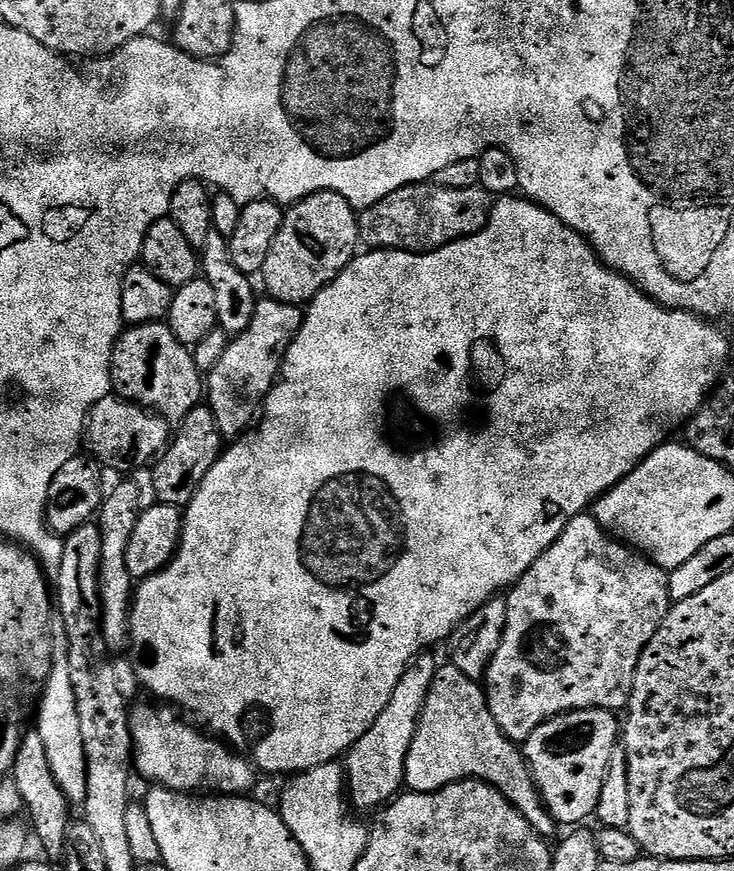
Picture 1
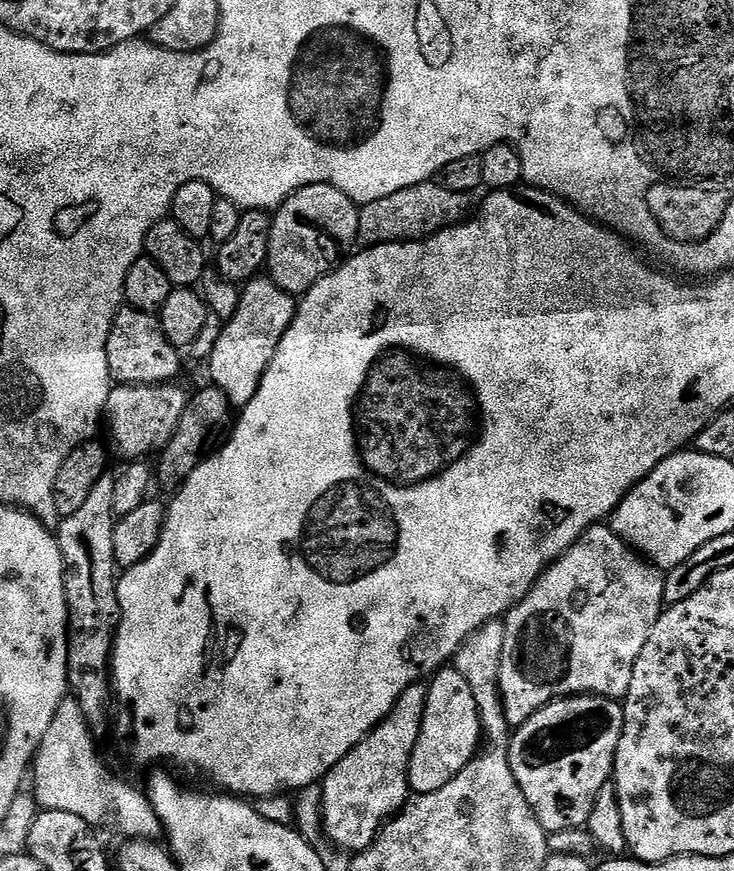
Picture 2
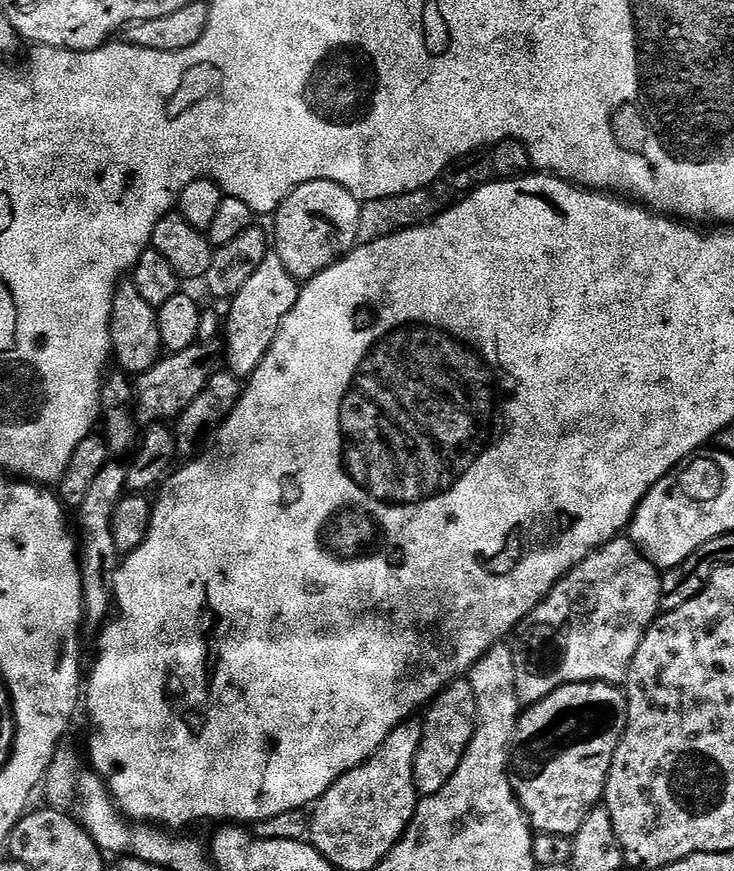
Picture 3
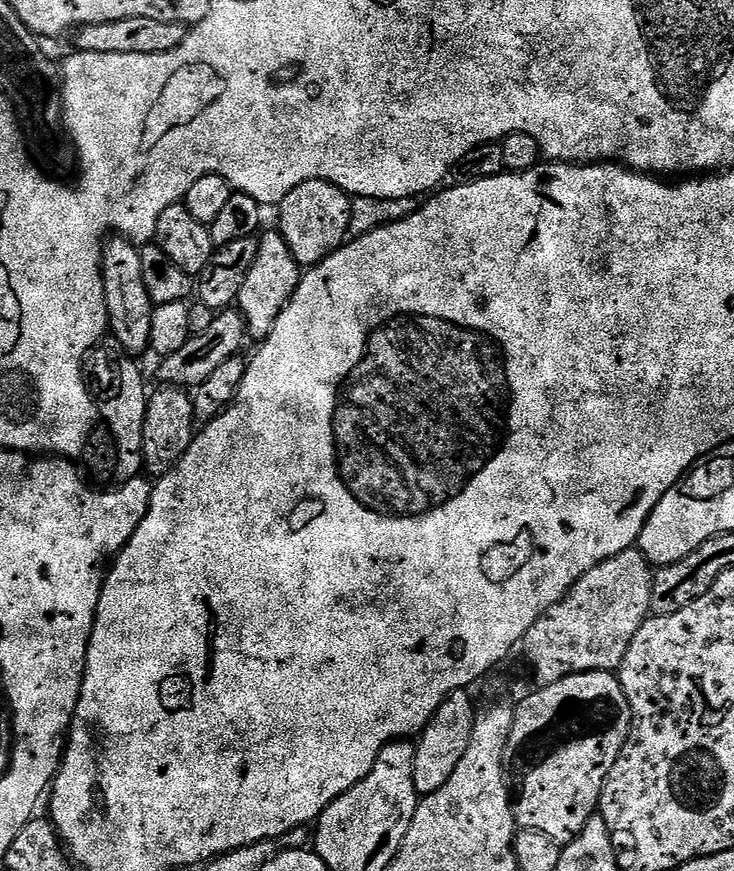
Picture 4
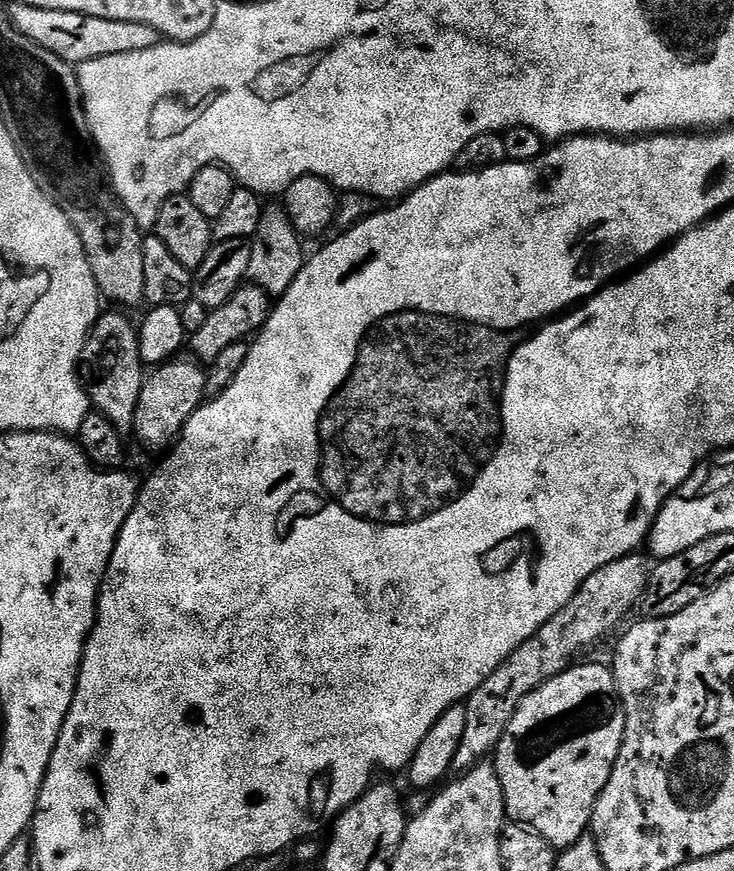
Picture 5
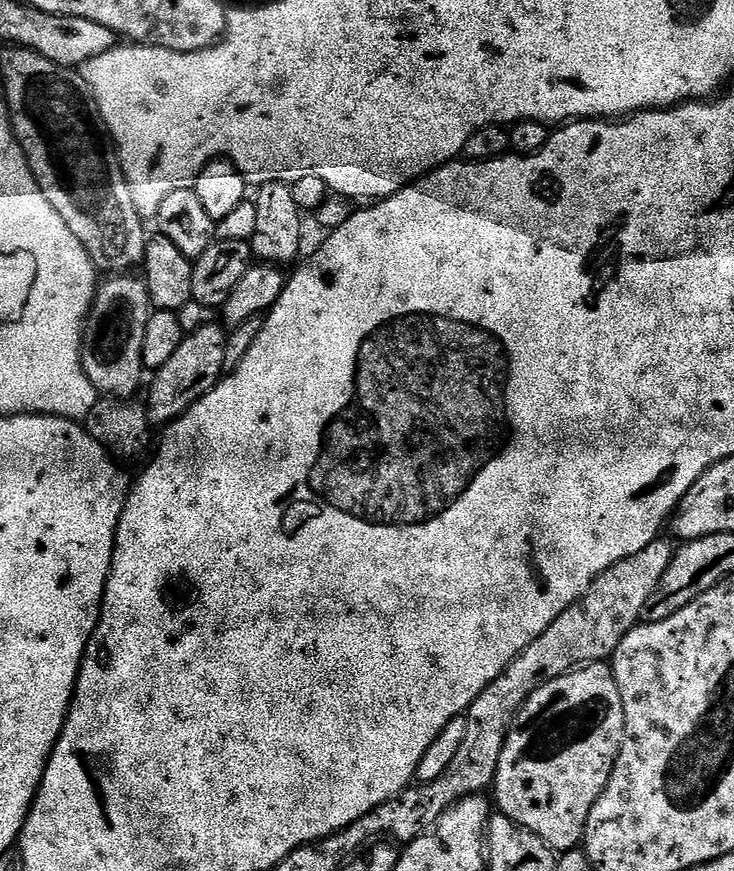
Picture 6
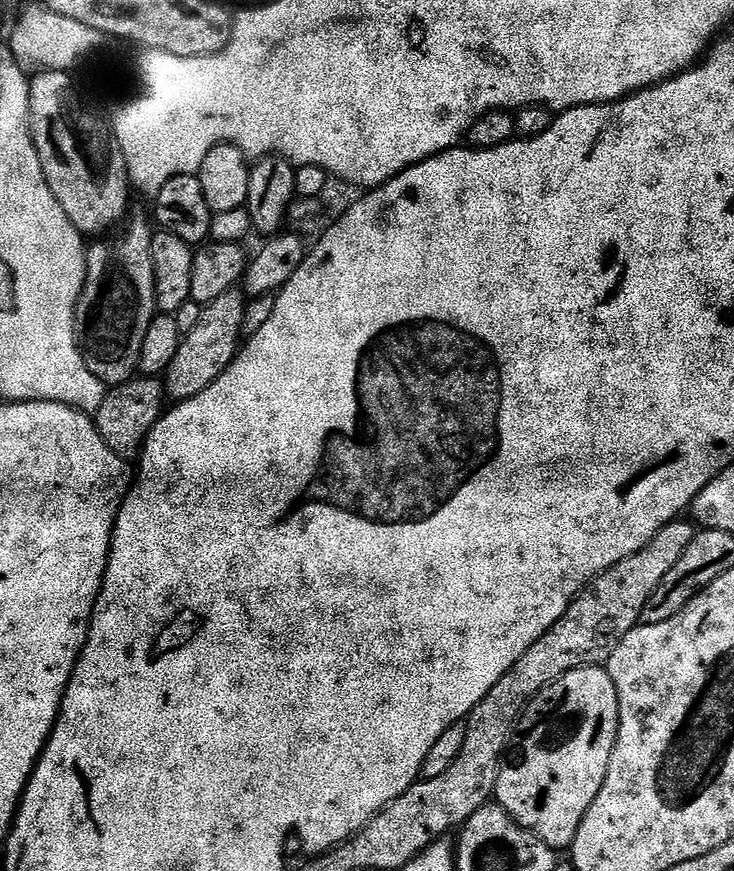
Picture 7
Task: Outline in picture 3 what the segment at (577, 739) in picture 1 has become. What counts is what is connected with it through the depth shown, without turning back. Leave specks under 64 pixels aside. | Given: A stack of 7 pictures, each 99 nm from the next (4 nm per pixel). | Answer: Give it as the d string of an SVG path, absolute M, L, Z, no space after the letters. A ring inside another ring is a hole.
M600 680L567 684L521 711L512 739L510 775L512 788L524 807L529 824L536 832L575 837L578 826L586 822L586 814L590 814L590 810L594 810L603 801L610 766L614 762L620 739L624 737L627 721L627 695L617 685L604 684Z

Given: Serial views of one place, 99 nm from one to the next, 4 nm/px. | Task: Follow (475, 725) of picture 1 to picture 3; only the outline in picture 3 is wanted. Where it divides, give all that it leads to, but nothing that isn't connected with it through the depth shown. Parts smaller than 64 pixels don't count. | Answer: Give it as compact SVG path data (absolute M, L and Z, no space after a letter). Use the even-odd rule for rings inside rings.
M466 678L450 681L428 705L422 719L424 729L414 762L414 782L417 793L425 797L446 786L454 770L458 770L458 762L462 762L464 748L470 746L470 738L476 725L474 690L470 690L470 682Z

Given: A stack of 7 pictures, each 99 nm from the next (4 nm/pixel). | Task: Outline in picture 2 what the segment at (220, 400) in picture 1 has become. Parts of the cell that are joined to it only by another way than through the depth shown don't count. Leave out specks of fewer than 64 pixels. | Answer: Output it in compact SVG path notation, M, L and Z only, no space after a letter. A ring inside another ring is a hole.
M267 275L253 276L247 284L240 288L238 310L234 310L234 318L224 321L222 334L218 337L218 342L214 345L214 350L208 355L206 361L208 372L212 375L211 383L218 390L222 390L222 394L226 394L226 398L234 406L248 404L250 398L258 392L260 379L264 377L270 362L274 360L278 342L282 342L286 330L290 330L296 317L297 307L297 297L291 296L289 292L279 288Z

